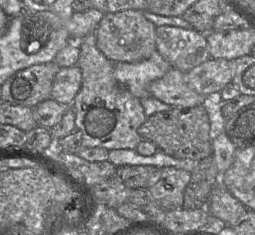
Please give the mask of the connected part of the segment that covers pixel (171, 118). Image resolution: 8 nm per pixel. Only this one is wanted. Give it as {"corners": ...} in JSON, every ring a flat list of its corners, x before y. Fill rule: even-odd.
{"corners":[[205,106,173,107,146,118,138,128,138,134,144,141,151,141,158,151,180,159,200,161,212,154,211,129,208,111]]}

